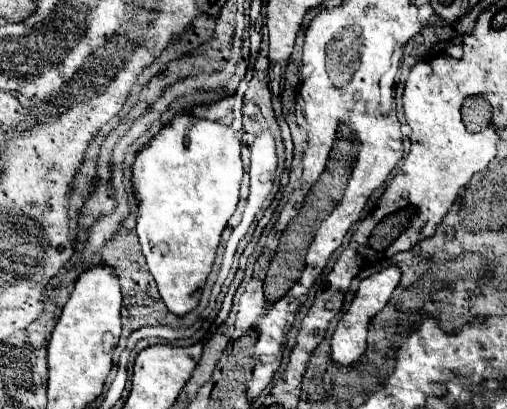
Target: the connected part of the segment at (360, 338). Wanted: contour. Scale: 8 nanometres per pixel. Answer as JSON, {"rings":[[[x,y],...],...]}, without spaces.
{"rings":[[[388,267],[388,269],[384,269],[380,273],[374,273],[374,275],[360,281],[360,287],[356,291],[356,297],[354,297],[352,305],[348,307],[344,317],[338,321],[338,327],[332,335],[332,353],[330,353],[330,357],[350,357],[350,361],[358,361],[364,355],[368,325],[370,325],[372,317],[376,313],[380,313],[384,309],[384,305],[388,303],[392,291],[400,283],[400,275],[402,273],[400,273],[398,267]]]}

